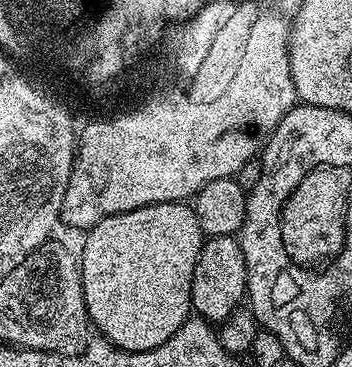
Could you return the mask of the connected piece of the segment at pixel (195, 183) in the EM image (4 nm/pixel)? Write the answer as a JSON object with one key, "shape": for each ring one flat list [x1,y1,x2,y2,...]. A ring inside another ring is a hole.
{"shape":[[260,20,254,25,240,76,232,80,233,84,224,84,223,95,215,96,214,104,200,104,200,108,196,108,181,90,163,94,149,91,148,97,137,108,114,115,113,124,96,124,96,127,84,124,78,132,76,161,66,186,66,198,62,198,61,221,72,228,87,230,102,218,138,210,142,206,191,201,211,180,235,177,239,168,261,151,281,118,297,107,296,87,290,74,289,39,290,30,281,20]]}

